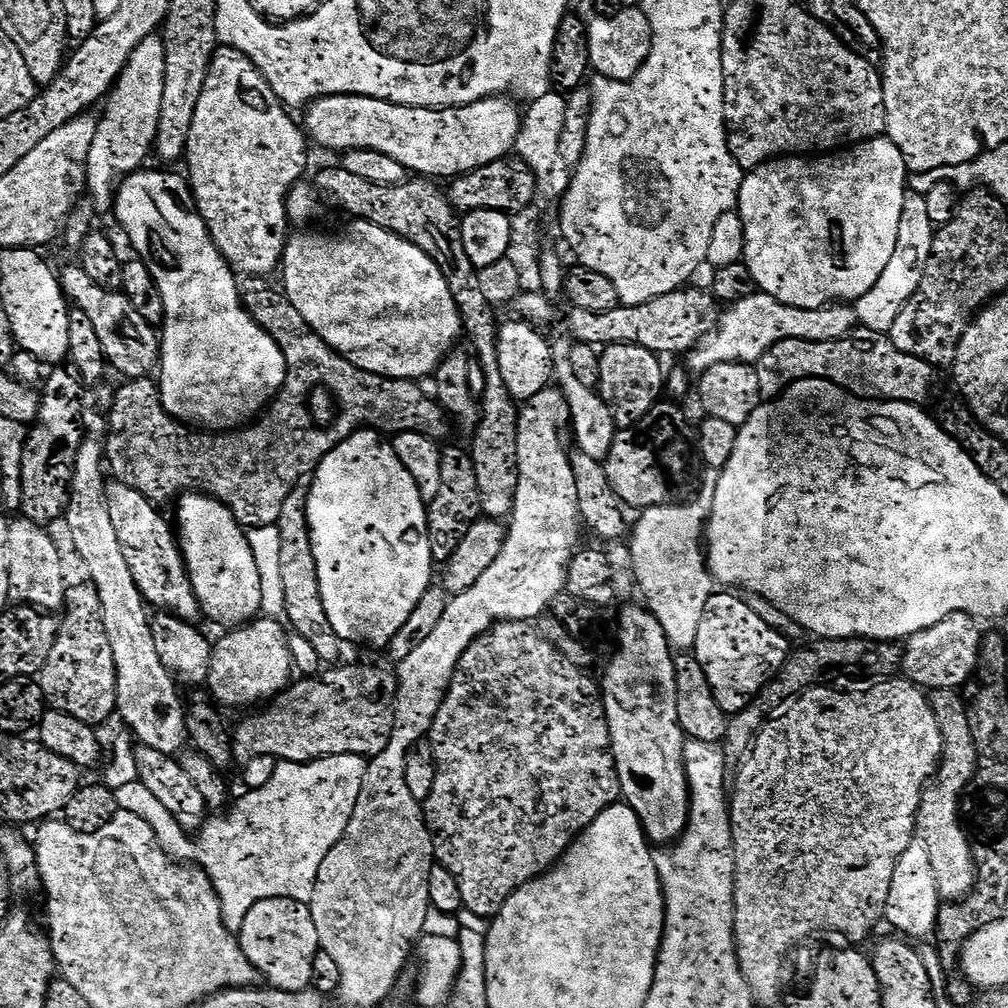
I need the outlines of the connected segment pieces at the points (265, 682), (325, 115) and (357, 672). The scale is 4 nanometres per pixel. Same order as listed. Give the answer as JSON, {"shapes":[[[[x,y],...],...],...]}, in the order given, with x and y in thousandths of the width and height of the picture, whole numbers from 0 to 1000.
{"shapes":[[[[260,611],[225,626],[222,629],[224,631],[215,634],[210,646],[206,683],[219,699],[224,698],[228,702],[250,700],[258,694],[266,694],[274,688],[279,689],[289,680],[292,670],[290,671],[290,647],[286,641],[287,628],[285,622],[280,617],[279,619],[270,613]]],[[[503,94],[484,95],[481,99],[460,103],[457,107],[404,107],[366,95],[321,95],[305,104],[302,113],[300,126],[305,138],[317,147],[326,147],[332,153],[340,153],[352,147],[375,149],[394,161],[399,161],[399,165],[403,165],[406,172],[414,176],[451,177],[461,175],[463,171],[469,171],[478,165],[486,165],[486,161],[499,159],[511,148],[518,107]]],[[[345,659],[342,663],[329,661],[326,667],[313,671],[311,675],[295,674],[281,688],[280,695],[275,702],[266,702],[247,714],[242,714],[232,722],[230,740],[233,753],[257,755],[269,752],[271,755],[284,758],[306,758],[309,754],[318,754],[328,750],[347,748],[368,752],[379,748],[389,732],[393,716],[393,683],[395,671],[392,666],[384,667],[381,663],[364,663],[361,659]]]]}

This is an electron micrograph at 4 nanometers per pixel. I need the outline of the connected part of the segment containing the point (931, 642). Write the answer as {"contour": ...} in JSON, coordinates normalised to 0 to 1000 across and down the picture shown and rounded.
{"contour":[[[951,607],[921,622],[919,626],[902,632],[895,647],[895,665],[898,672],[925,687],[956,682],[964,674],[972,655],[976,629],[968,619],[970,617],[967,612]]]}

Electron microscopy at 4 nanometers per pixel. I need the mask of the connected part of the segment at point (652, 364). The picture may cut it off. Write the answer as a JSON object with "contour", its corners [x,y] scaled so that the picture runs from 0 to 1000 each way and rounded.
{"contour":[[[605,341],[595,350],[595,394],[601,399],[605,411],[609,415],[612,426],[628,425],[645,407],[656,400],[661,389],[661,365],[655,362],[656,354],[650,349],[641,347],[636,341]]]}

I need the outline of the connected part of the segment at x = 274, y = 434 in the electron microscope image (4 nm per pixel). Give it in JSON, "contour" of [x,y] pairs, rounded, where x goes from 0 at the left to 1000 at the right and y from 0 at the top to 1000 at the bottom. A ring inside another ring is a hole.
{"contour":[[[258,286],[255,290],[245,291],[241,299],[252,319],[276,341],[283,352],[286,371],[282,385],[266,401],[264,411],[259,412],[249,423],[215,431],[213,428],[188,423],[171,414],[159,397],[159,387],[154,376],[144,375],[120,380],[120,385],[111,397],[111,422],[107,425],[107,437],[105,436],[105,460],[118,479],[132,484],[152,498],[174,497],[184,490],[210,492],[225,501],[239,524],[266,524],[269,520],[270,523],[277,521],[278,511],[286,501],[290,487],[299,483],[313,469],[319,454],[323,454],[323,450],[327,450],[333,440],[337,440],[349,430],[361,426],[378,431],[413,428],[434,438],[440,438],[443,435],[445,414],[434,397],[428,397],[419,391],[414,378],[372,373],[339,355],[327,342],[319,339],[319,335],[315,335],[315,331],[312,331],[308,323],[304,323],[304,315],[300,315],[300,312],[296,312],[296,308],[288,304],[281,289],[269,290],[266,286]],[[313,385],[324,385],[335,402],[335,419],[326,425],[314,424],[306,409],[306,397]]]}

